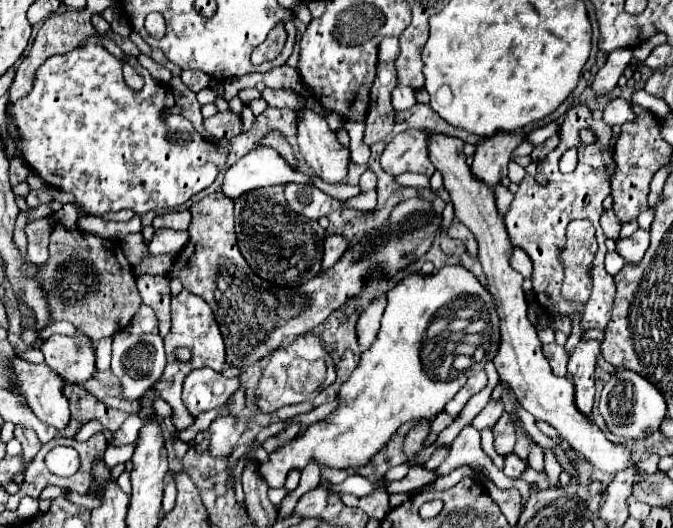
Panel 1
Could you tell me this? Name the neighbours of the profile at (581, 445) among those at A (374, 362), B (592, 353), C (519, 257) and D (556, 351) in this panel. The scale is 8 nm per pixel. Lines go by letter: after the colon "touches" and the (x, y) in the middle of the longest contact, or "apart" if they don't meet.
A: touches (498, 320)
B: touches (574, 402)
C: touches (513, 267)
D: touches (549, 364)

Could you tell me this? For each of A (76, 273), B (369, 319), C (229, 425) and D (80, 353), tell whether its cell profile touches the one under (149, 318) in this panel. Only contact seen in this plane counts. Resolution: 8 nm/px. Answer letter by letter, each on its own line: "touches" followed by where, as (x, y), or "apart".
A: touches (133, 316)
B: apart
C: apart
D: apart

